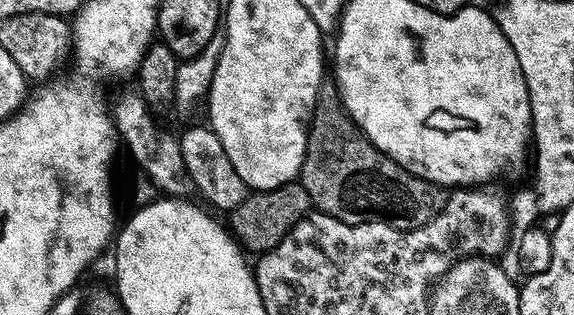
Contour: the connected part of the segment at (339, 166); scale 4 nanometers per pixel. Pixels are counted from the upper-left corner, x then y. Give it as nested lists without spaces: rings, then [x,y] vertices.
[[[321,86],[320,94],[316,97],[316,109],[312,112],[312,122],[308,129],[308,148],[304,154],[304,164],[298,176],[298,182],[306,189],[306,193],[310,197],[312,207],[317,211],[324,212],[325,215],[340,219],[344,223],[389,223],[391,227],[398,228],[399,231],[409,231],[410,229],[418,229],[422,225],[426,225],[434,217],[438,217],[438,213],[446,205],[449,192],[441,187],[439,183],[430,183],[428,180],[418,177],[414,173],[410,173],[402,165],[395,163],[390,156],[382,153],[378,148],[370,142],[360,130],[359,125],[348,115],[348,110],[344,107],[344,102],[340,99],[340,92],[335,86]]]

